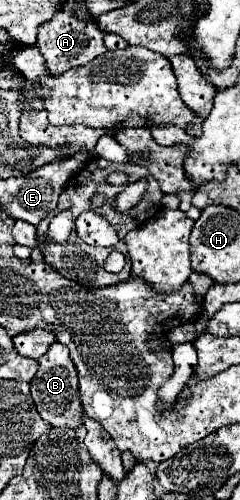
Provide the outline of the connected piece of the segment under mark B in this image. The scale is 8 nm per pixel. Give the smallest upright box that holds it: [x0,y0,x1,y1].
[31,342,83,428]

